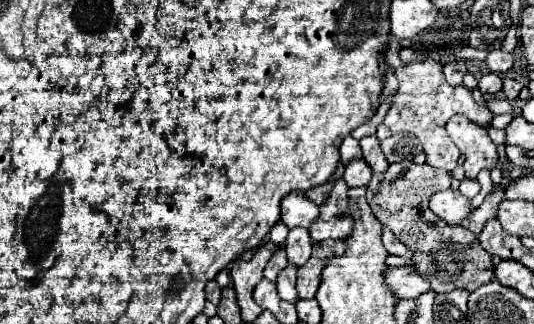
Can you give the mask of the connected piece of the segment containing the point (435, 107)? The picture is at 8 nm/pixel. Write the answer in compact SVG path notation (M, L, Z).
M390 39L390 49L386 51L386 63L396 71L396 77L400 81L400 89L394 95L394 103L392 103L388 115L384 117L384 121L376 129L378 141L382 141L386 137L392 137L394 133L400 133L400 131L414 133L424 145L426 163L432 165L432 167L452 171L456 167L456 161L458 161L460 153L458 153L458 147L454 147L450 143L450 137L446 133L446 121L452 115L460 113L460 115L466 115L470 121L486 127L492 121L490 111L486 107L480 107L472 99L466 85L448 85L446 77L442 73L442 65L438 65L436 61L426 61L426 63L416 61L416 63L404 65L398 57L396 39Z

